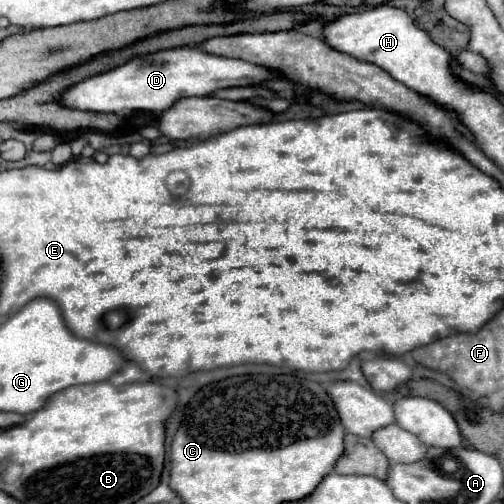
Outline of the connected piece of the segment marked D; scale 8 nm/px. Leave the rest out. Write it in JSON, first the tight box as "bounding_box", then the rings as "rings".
{"bounding_box":[60,47,276,113],"rings":[[[178,47],[178,49],[168,49],[168,51],[158,51],[150,53],[144,57],[132,57],[124,65],[118,65],[106,73],[98,73],[94,77],[88,77],[76,85],[70,85],[62,95],[60,103],[70,109],[82,109],[82,111],[96,111],[96,113],[120,113],[124,109],[128,111],[150,111],[150,113],[160,113],[164,107],[172,107],[176,99],[182,97],[206,97],[218,89],[226,87],[246,87],[246,85],[256,85],[264,79],[274,79],[276,73],[270,69],[252,65],[242,59],[226,59],[226,57],[216,57],[198,51],[196,47]]]}

